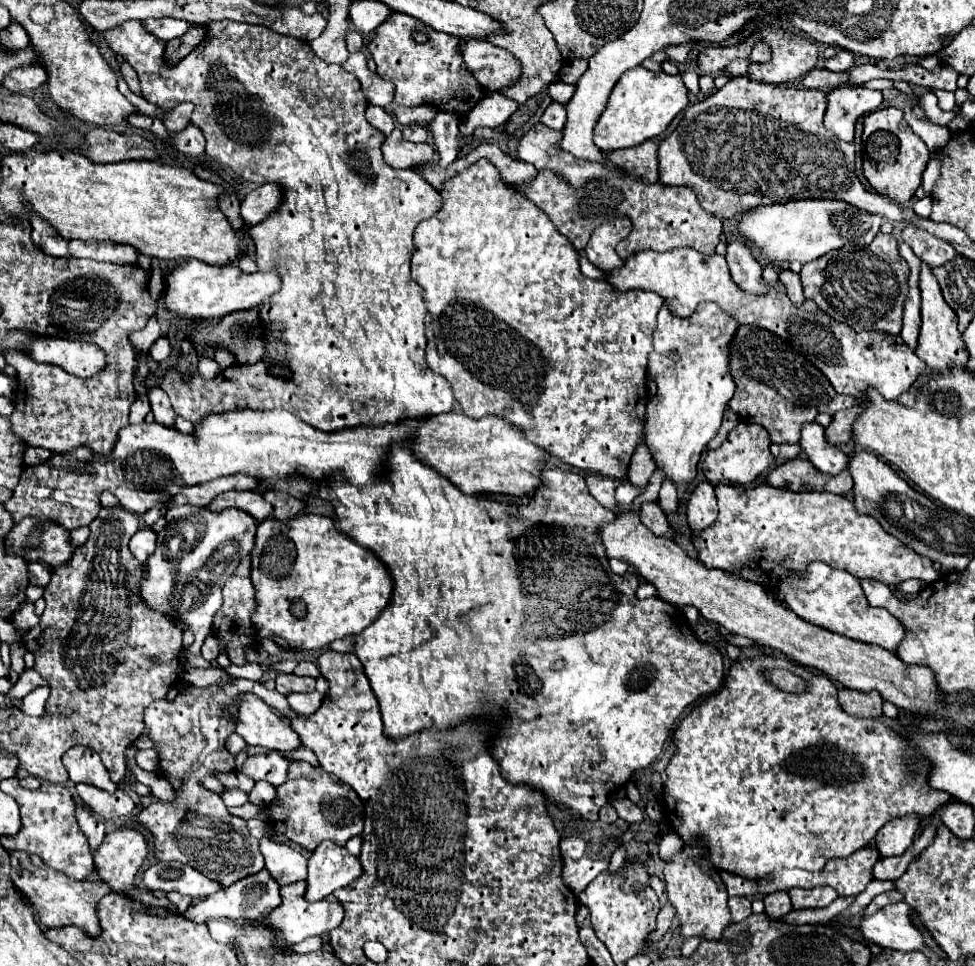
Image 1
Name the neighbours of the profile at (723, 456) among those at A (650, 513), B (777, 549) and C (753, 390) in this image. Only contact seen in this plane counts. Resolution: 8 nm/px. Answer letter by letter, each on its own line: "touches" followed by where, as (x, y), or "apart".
A: apart
B: touches (731, 484)
C: touches (761, 426)

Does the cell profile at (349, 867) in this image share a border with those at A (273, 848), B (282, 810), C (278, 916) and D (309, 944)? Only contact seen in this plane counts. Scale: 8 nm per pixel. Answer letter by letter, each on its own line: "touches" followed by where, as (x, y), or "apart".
A: touches (306, 870)
B: touches (328, 840)
C: touches (316, 900)
D: apart

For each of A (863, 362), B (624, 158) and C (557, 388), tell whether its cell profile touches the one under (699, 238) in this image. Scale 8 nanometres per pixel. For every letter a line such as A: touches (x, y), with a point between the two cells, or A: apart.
A: touches (670, 250)
B: touches (643, 179)
C: touches (548, 217)

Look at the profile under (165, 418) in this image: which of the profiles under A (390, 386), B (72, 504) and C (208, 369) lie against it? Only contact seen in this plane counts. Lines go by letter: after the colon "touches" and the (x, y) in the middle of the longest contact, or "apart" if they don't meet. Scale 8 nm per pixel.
A: touches (169, 399)
B: touches (163, 424)
C: apart

